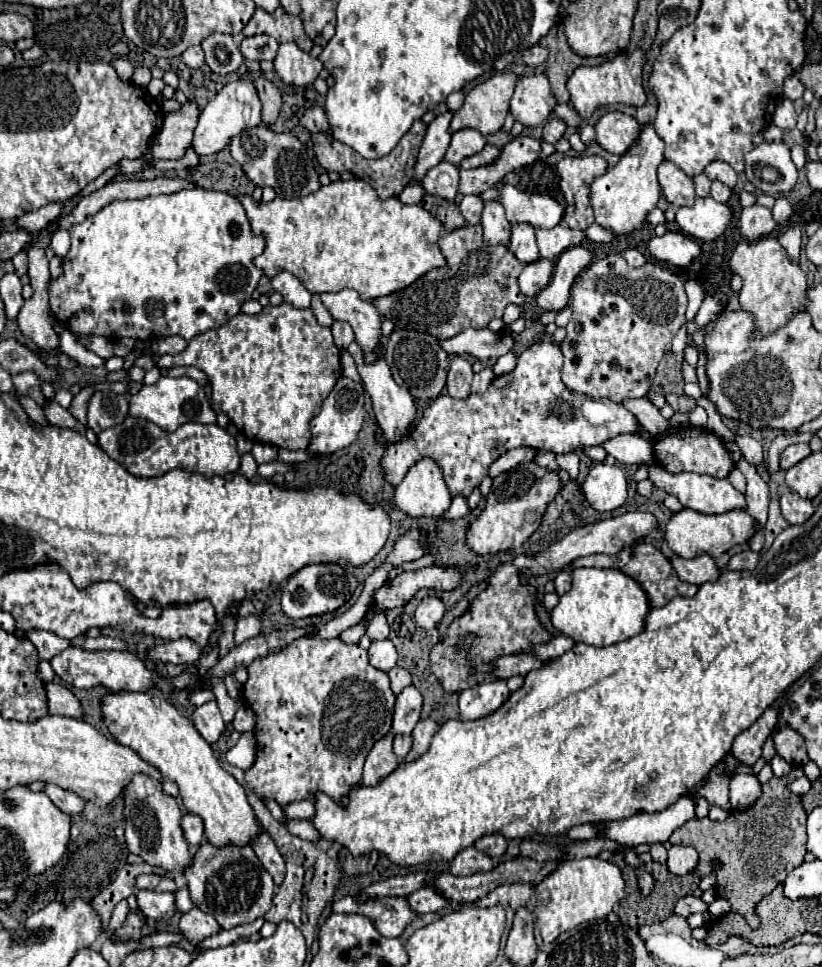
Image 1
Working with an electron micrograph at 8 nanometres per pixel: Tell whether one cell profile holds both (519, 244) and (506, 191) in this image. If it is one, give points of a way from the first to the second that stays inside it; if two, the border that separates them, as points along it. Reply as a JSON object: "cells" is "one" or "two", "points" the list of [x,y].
{"cells":"two","points":[[512,225],[527,223],[531,224],[531,226],[534,226],[536,229]]}

